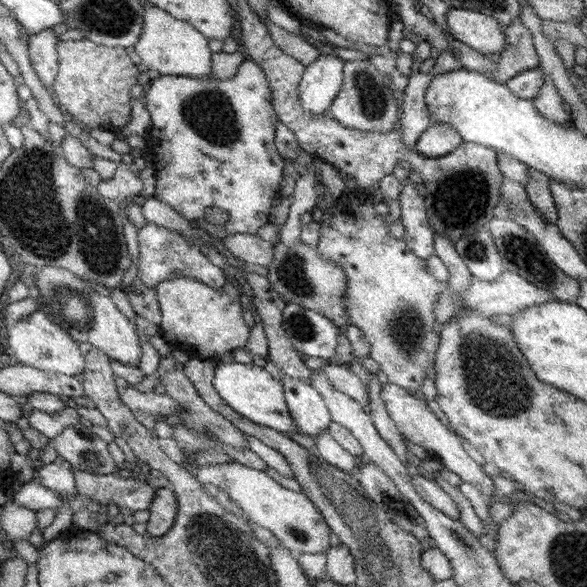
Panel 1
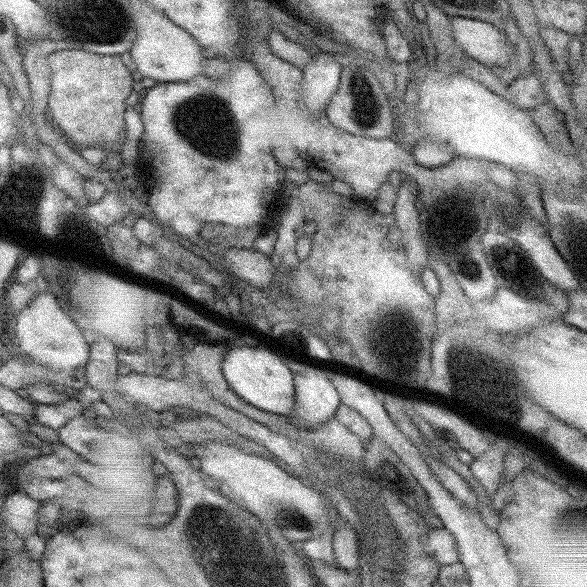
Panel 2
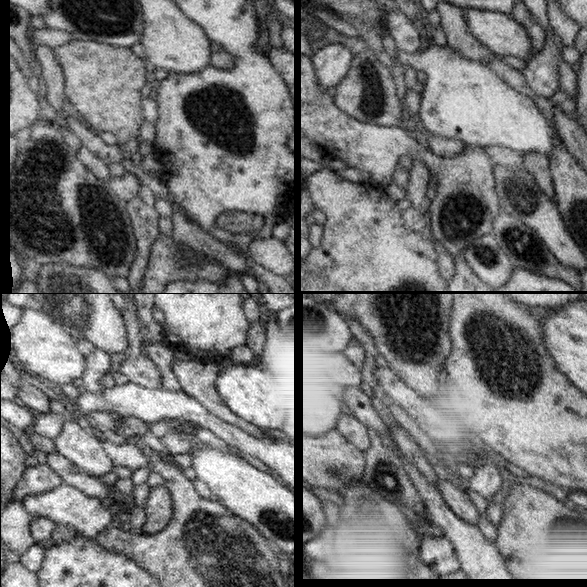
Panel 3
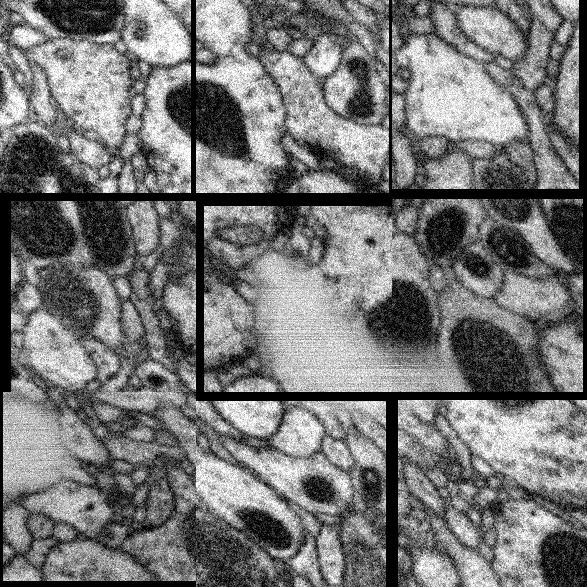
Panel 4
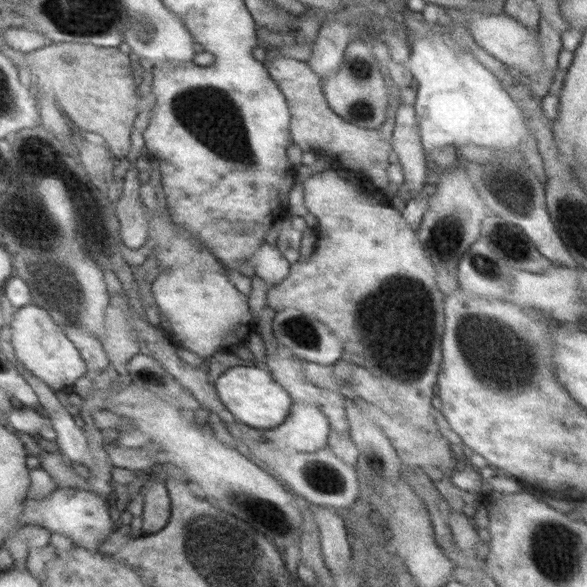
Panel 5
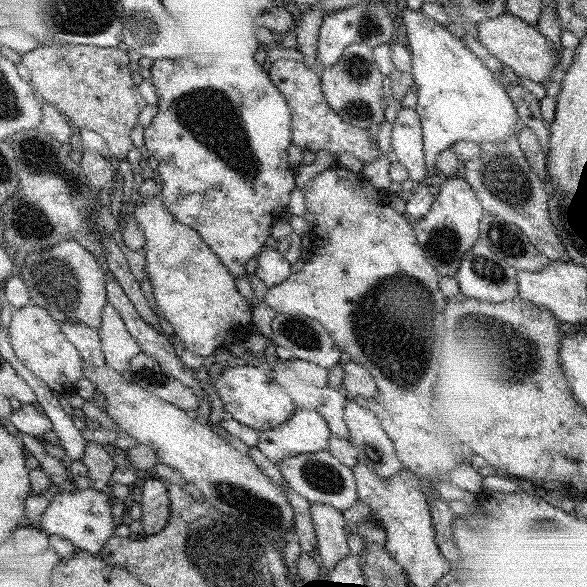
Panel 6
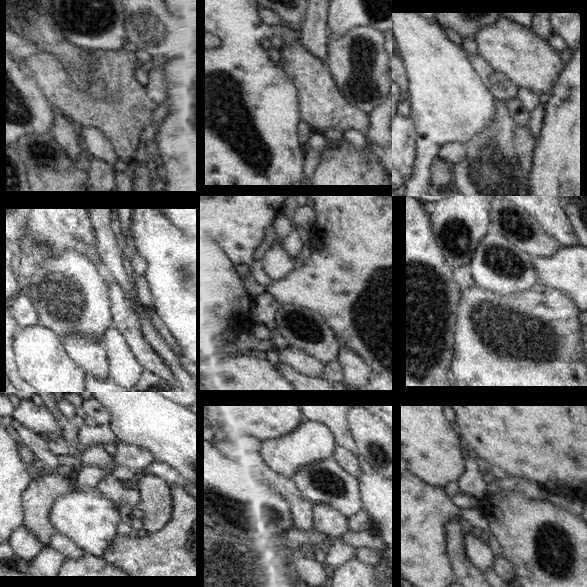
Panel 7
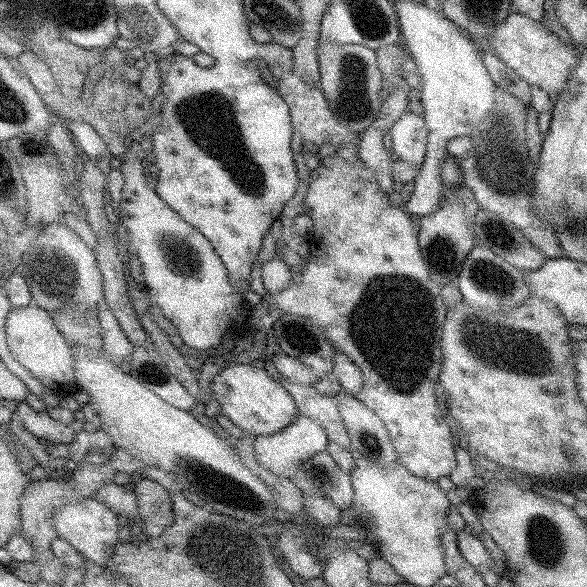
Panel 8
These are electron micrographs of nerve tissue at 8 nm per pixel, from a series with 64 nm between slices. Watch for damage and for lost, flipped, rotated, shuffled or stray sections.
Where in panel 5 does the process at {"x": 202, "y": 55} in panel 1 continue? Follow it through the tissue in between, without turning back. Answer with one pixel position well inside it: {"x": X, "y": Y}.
{"x": 152, "y": 31}

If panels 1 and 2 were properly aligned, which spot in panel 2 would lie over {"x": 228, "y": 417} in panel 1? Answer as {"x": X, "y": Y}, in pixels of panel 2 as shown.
{"x": 234, "y": 404}

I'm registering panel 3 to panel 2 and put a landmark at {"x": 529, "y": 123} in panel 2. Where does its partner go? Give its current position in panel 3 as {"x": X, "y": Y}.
{"x": 541, "y": 110}

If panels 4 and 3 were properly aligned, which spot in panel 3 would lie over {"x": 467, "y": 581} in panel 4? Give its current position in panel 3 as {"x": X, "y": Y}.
{"x": 470, "y": 564}

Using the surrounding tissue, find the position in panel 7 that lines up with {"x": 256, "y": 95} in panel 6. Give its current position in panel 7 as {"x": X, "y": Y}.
{"x": 263, "y": 76}

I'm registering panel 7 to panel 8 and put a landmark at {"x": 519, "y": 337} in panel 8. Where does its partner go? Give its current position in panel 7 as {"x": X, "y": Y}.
{"x": 532, "y": 324}

